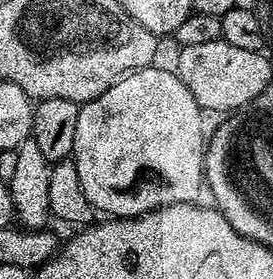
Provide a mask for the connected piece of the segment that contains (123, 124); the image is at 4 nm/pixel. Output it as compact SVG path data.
M147 66L141 71L132 71L124 75L106 93L94 97L89 103L81 106L78 113L78 125L74 128L74 149L71 160L78 169L78 181L82 181L82 193L86 193L88 204L97 212L105 211L103 214L118 219L132 219L136 215L145 215L147 211L157 211L159 207L171 207L173 203L195 204L201 198L200 188L205 186L204 176L204 154L206 146L206 131L204 133L204 119L202 109L194 101L190 89L177 77L174 72L163 72L154 66Z

